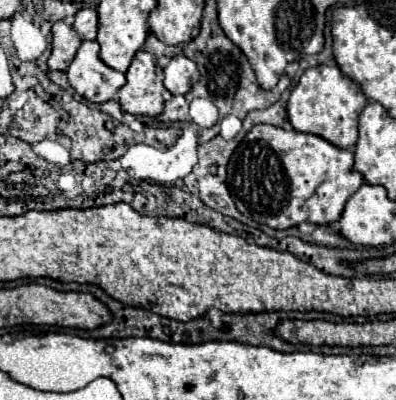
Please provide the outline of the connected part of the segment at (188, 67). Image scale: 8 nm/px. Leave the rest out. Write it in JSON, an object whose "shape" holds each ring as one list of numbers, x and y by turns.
{"shape":[[175,55,163,73,163,85,173,95,185,95,199,81,197,65,185,55]]}

